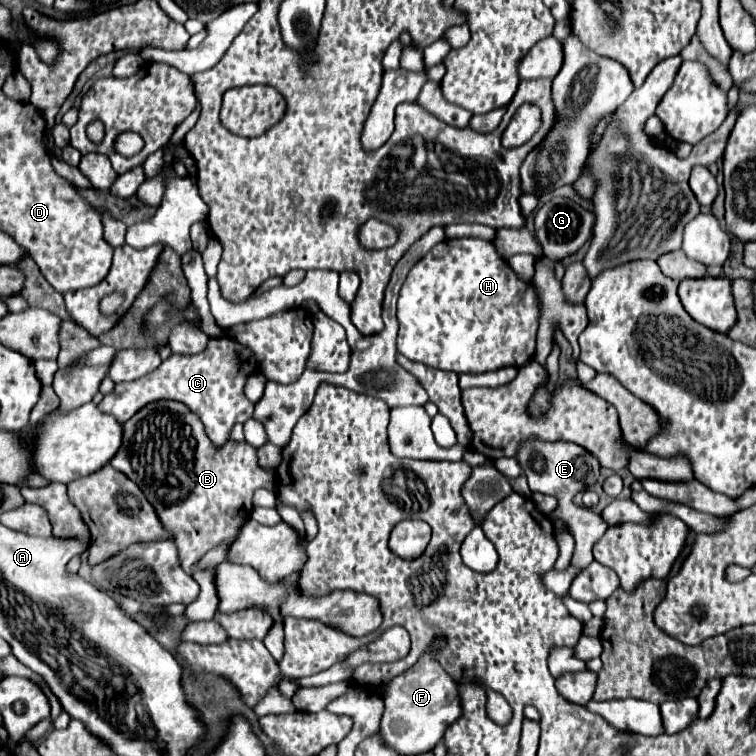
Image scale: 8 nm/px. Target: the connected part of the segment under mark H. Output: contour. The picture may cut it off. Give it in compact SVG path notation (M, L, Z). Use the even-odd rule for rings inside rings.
M481 238L443 240L431 248L405 278L397 300L397 348L413 362L421 362L439 370L491 372L503 366L523 366L535 354L537 332L537 296L531 284L521 282L509 264L495 252L491 242Z

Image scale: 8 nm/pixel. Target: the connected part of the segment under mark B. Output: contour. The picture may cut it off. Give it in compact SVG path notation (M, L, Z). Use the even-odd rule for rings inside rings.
M173 400L149 402L149 406L143 406L133 418L123 424L121 450L117 450L117 454L111 458L111 466L123 472L143 490L149 504L153 504L157 518L173 536L179 548L181 566L189 574L209 550L237 536L239 528L253 510L251 498L257 488L267 488L273 492L277 490L275 474L263 470L257 464L253 446L247 442L229 440L225 446L221 446L221 450L213 448L213 442L209 442L209 436L205 434L205 426L201 426L201 418L197 418L197 414L193 414L183 402Z

